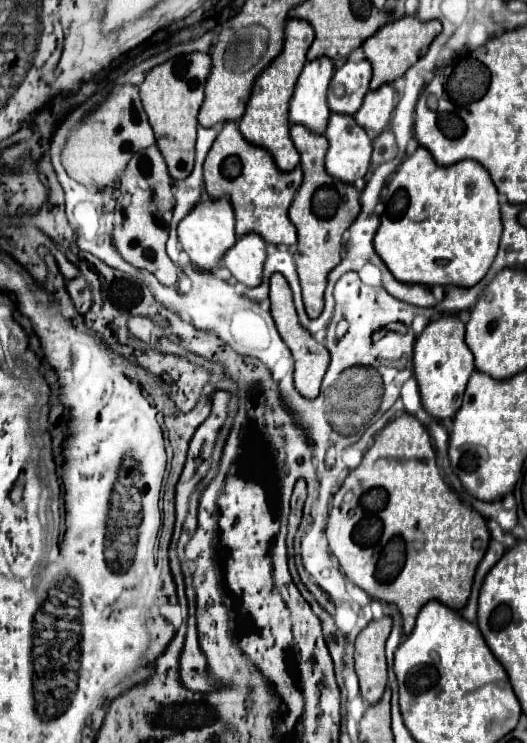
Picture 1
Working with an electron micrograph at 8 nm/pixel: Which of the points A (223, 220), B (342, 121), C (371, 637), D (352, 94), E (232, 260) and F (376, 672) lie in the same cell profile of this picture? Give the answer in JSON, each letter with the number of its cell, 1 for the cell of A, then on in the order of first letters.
{"A":1,"B":2,"C":3,"D":4,"E":5,"F":3}

